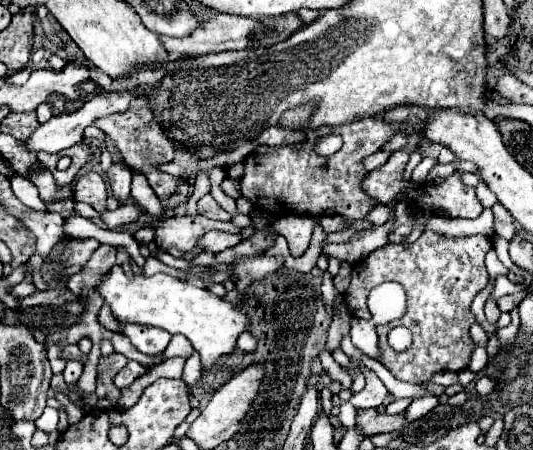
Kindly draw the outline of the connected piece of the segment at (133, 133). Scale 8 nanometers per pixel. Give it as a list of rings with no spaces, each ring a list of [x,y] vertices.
[[[148,104],[140,106],[140,108],[130,108],[124,114],[112,114],[106,118],[100,118],[94,122],[94,126],[98,126],[102,132],[106,132],[106,136],[116,144],[116,148],[120,150],[124,162],[130,166],[132,172],[140,172],[146,176],[148,184],[152,186],[152,190],[156,192],[156,196],[160,200],[174,196],[178,184],[182,182],[180,176],[172,176],[166,174],[162,170],[158,170],[158,164],[168,164],[174,160],[174,144],[170,142],[170,138],[164,134],[162,126],[156,122],[152,108]]]

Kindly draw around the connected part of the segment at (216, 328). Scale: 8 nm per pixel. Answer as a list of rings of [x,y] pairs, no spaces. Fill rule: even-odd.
[[[114,266],[98,292],[104,296],[106,304],[110,304],[118,322],[140,322],[146,326],[158,326],[170,334],[184,334],[202,358],[202,372],[210,372],[224,354],[234,352],[238,336],[250,330],[250,320],[238,306],[206,288],[192,286],[168,274],[128,278],[122,266]]]

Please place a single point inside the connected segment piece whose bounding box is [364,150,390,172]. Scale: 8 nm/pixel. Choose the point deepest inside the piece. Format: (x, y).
(373, 161)

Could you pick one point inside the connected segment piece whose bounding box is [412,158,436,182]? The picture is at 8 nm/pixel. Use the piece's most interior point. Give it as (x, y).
(419, 175)

